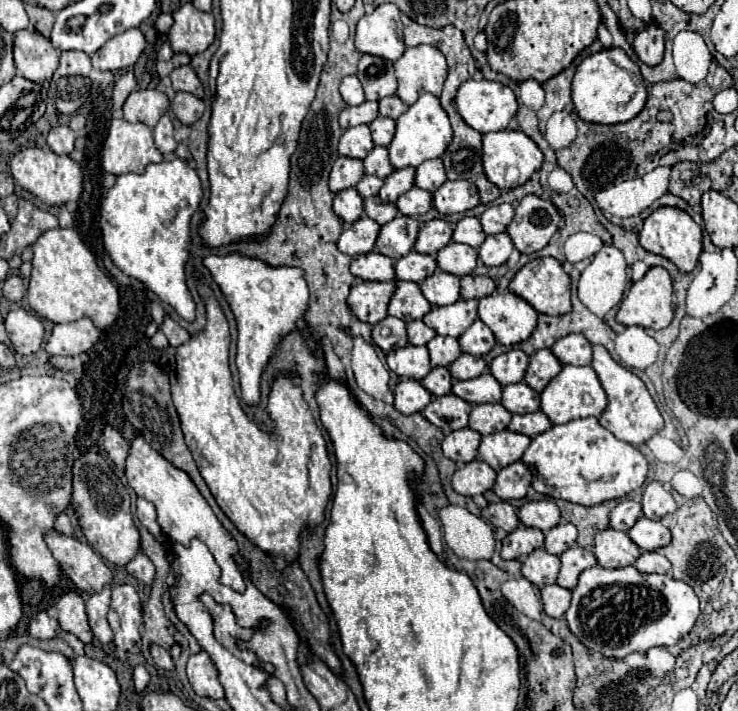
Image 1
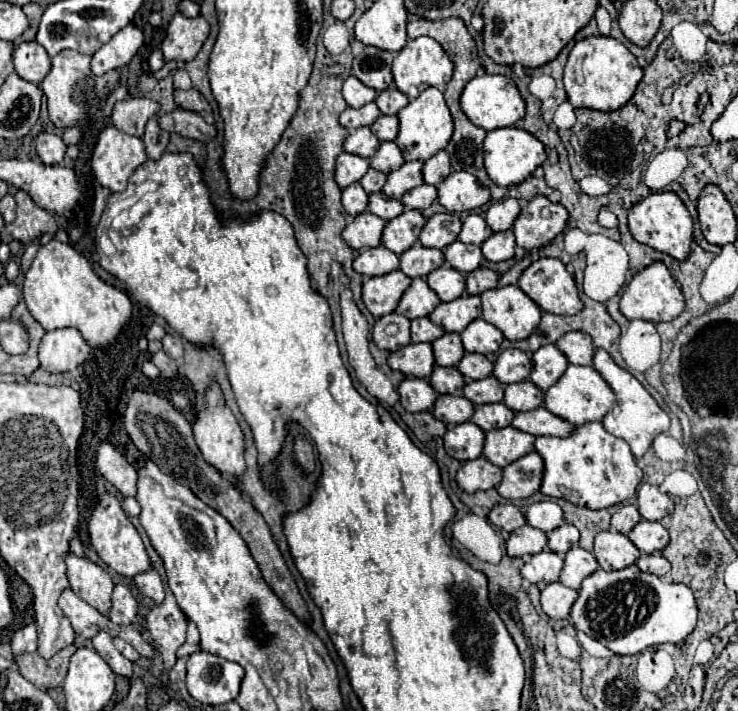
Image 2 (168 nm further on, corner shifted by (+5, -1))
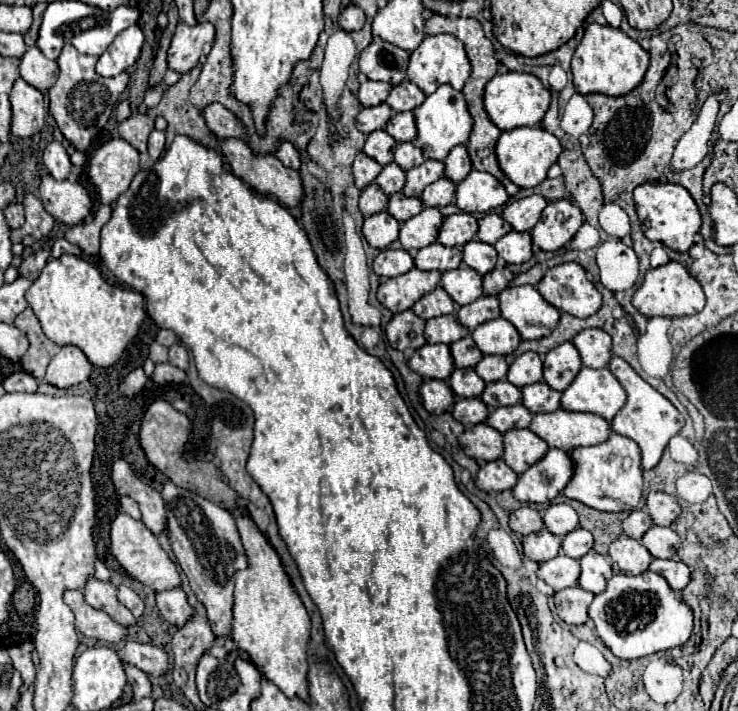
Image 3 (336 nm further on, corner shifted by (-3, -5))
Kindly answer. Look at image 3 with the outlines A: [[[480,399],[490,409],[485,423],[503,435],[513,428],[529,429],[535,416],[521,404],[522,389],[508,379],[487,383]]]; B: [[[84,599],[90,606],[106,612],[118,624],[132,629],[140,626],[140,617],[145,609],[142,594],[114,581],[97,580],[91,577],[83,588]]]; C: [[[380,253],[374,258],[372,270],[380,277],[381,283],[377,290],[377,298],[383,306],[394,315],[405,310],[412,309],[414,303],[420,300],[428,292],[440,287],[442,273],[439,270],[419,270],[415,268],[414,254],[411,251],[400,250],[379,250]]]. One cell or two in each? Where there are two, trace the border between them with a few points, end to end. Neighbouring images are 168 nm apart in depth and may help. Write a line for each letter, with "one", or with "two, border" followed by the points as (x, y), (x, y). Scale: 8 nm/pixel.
A: two, border (520, 404), (500, 405), (490, 410)
B: two, border (117, 584), (116, 597), (139, 618)
C: two, border (414, 267), (400, 275), (381, 280)

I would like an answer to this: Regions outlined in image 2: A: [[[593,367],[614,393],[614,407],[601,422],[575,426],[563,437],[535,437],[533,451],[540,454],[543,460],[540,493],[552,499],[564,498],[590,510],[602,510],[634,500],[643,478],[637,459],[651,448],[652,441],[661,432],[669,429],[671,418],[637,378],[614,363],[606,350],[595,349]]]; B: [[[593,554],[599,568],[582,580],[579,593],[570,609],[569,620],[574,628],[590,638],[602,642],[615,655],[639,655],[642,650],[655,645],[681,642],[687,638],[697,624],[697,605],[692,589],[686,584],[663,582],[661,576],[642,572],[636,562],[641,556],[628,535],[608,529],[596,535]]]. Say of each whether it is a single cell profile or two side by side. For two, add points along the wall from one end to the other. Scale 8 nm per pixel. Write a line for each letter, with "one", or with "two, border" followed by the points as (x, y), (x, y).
A: two, border (601, 422), (607, 431), (621, 437), (628, 444), (631, 453), (636, 459)
B: two, border (634, 565), (608, 570), (599, 567)

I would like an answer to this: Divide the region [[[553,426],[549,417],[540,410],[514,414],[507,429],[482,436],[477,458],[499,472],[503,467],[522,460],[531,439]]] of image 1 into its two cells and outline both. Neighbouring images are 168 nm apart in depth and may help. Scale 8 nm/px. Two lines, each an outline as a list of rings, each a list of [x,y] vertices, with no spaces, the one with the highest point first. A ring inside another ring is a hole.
[[[537,410],[533,413],[514,414],[508,426],[510,431],[523,433],[528,437],[536,437],[540,433],[549,431],[554,424],[543,411]]]
[[[509,428],[484,435],[479,444],[477,458],[499,472],[503,467],[522,460],[531,439],[532,437],[510,431]]]

